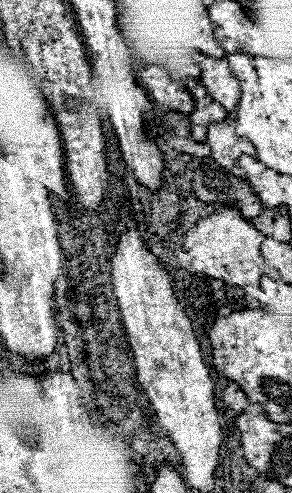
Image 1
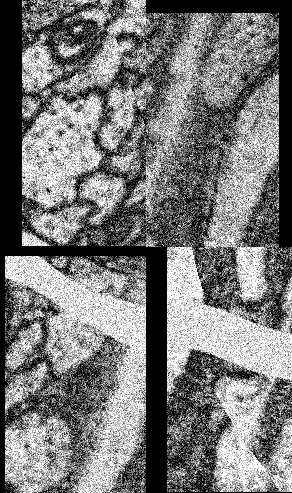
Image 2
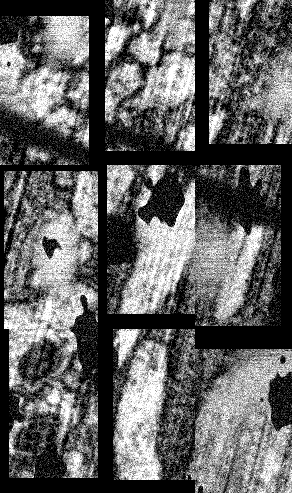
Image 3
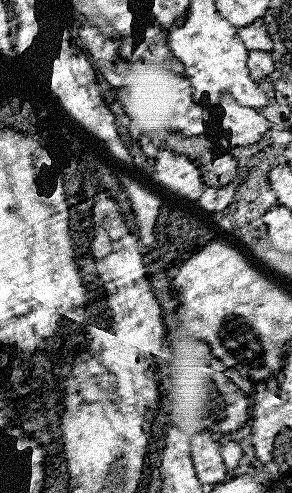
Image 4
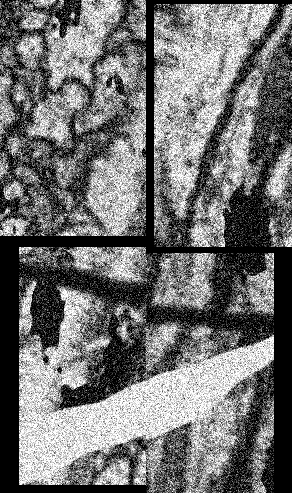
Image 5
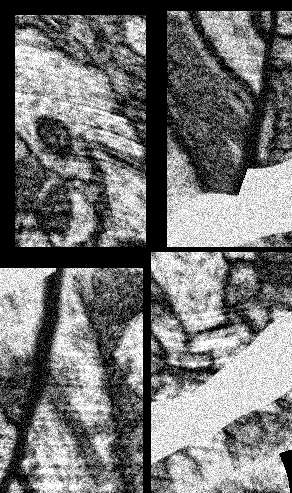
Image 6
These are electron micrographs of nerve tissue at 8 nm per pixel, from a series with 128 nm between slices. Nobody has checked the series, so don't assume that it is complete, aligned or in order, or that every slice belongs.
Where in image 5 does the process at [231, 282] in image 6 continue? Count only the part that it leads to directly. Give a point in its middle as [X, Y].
[31, 48]

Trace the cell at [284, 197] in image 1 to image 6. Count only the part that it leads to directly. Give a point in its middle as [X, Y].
[231, 344]

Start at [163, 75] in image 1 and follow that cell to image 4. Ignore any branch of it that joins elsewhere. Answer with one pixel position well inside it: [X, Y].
[103, 51]

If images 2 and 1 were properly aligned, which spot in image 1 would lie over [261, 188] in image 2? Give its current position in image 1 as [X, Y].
[1, 181]

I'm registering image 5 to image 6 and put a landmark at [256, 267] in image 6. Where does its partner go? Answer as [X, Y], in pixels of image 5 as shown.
[26, 31]

